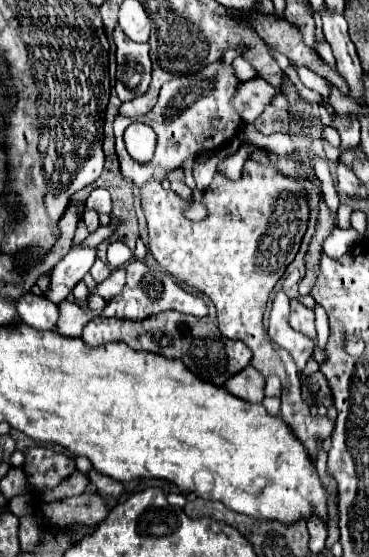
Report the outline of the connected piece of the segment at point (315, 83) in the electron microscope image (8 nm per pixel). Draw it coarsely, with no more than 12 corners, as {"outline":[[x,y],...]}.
{"outline":[[297,68],[305,88],[321,94],[327,112],[335,114],[329,104],[327,80],[311,70]]}

